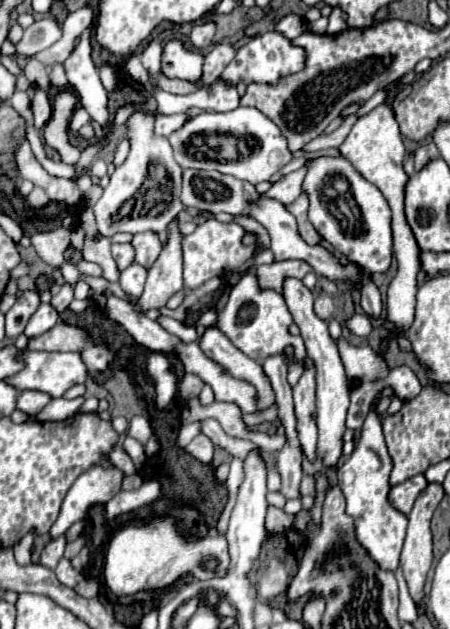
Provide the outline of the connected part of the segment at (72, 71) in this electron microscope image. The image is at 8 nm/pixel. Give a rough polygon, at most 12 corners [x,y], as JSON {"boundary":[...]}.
{"boundary":[[89,35],[65,61],[69,85],[99,125],[109,123],[107,91],[91,61]]}

